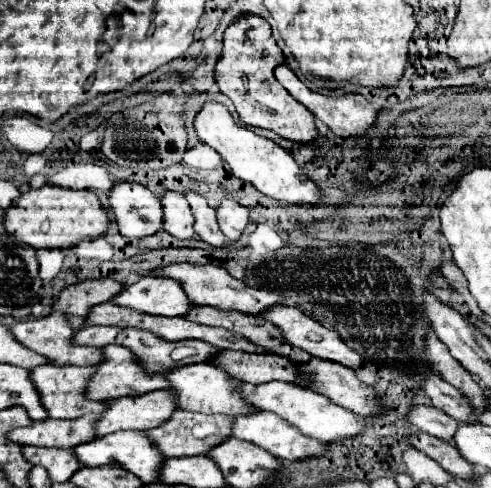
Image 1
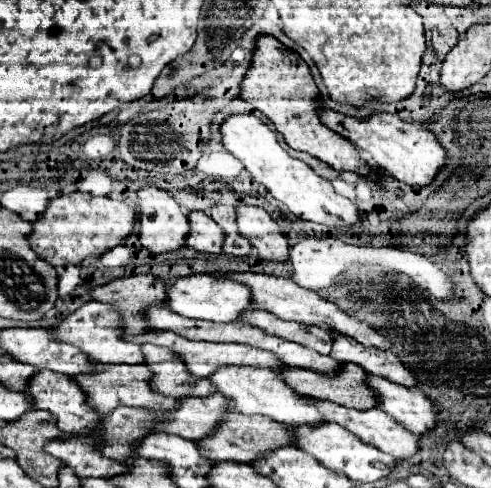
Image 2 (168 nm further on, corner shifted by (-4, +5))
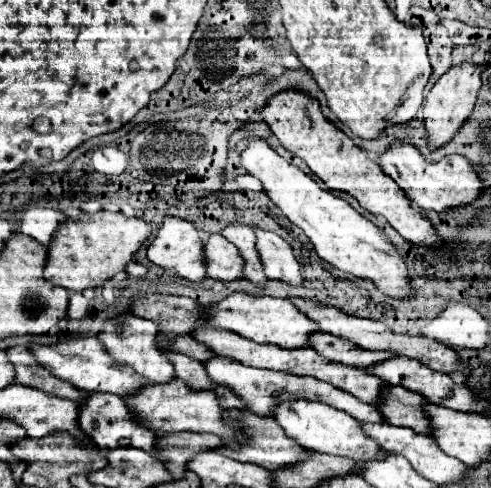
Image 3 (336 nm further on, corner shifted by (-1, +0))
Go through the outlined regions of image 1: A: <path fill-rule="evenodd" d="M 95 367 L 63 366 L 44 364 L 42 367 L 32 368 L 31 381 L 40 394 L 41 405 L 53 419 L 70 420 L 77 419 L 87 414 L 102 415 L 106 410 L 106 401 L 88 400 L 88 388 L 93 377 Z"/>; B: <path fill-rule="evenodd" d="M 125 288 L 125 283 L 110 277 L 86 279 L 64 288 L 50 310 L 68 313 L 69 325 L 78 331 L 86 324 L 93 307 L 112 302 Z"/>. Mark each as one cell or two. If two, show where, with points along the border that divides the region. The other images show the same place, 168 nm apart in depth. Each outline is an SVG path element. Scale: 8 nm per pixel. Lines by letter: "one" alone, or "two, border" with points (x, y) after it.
A: one
B: one

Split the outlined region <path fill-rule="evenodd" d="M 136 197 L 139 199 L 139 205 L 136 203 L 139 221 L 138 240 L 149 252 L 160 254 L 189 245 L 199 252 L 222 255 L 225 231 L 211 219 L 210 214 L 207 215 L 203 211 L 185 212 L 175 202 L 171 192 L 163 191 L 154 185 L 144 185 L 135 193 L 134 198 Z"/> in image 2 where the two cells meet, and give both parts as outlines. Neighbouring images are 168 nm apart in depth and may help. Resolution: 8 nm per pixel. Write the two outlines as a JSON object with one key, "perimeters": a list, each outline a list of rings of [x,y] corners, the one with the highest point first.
{"perimeters":[[[[144,185],[137,191],[134,198],[139,199],[138,210],[139,235],[138,240],[142,247],[149,252],[163,253],[179,249],[186,245],[185,238],[189,235],[188,212],[185,212],[173,199],[172,193],[163,191],[158,186]]],[[[203,211],[188,213],[189,235],[185,238],[186,245],[197,251],[222,255],[225,231],[211,219],[210,214]]]]}

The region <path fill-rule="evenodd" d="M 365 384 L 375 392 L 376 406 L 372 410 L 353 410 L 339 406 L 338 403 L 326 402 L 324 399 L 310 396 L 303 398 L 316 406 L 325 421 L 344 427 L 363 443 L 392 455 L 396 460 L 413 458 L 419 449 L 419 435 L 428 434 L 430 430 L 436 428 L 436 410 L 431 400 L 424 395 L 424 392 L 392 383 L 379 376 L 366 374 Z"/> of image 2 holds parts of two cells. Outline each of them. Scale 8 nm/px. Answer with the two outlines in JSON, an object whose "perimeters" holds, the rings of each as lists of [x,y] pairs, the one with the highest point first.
{"perimeters":[[[[368,374],[365,384],[375,392],[375,407],[396,419],[406,431],[419,436],[436,428],[436,410],[424,392]]],[[[304,396],[304,400],[311,401],[312,404],[320,411],[321,416],[328,422],[337,423],[340,427],[344,427],[350,433],[357,436],[363,443],[367,443],[376,449],[380,449],[385,454],[392,455],[396,460],[410,459],[419,449],[419,436],[406,431],[396,419],[393,419],[385,412],[379,411],[376,407],[372,410],[353,410],[339,406],[338,403],[326,402],[324,399],[316,399],[310,396]]]]}

